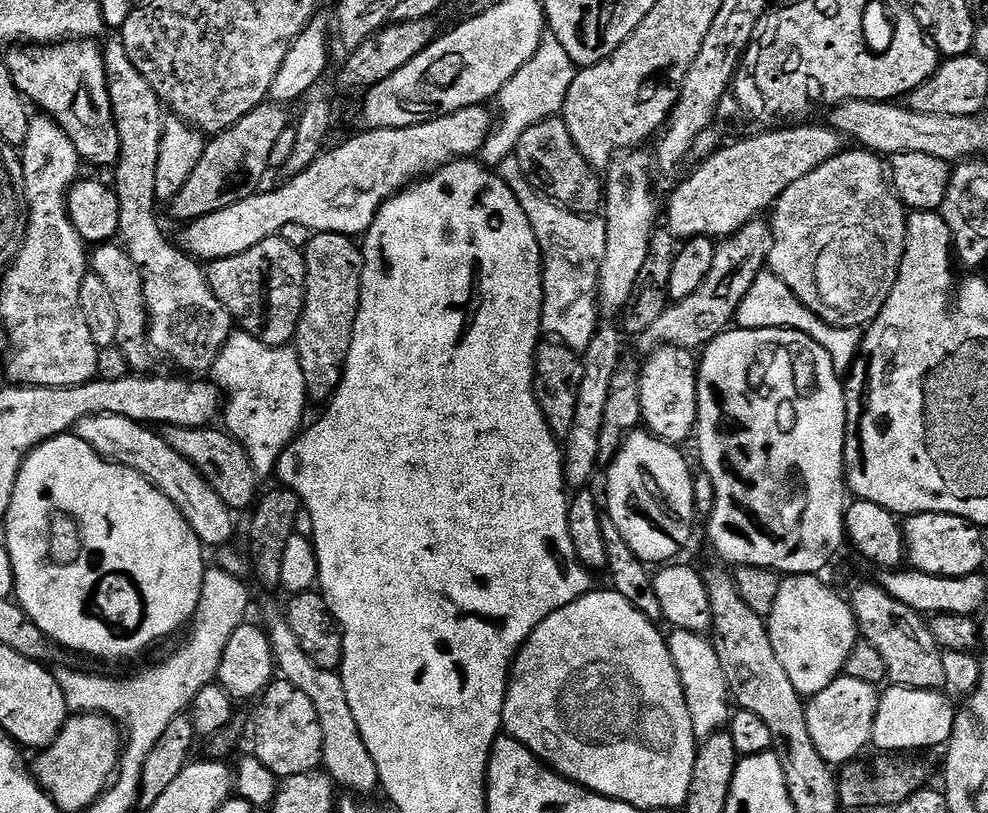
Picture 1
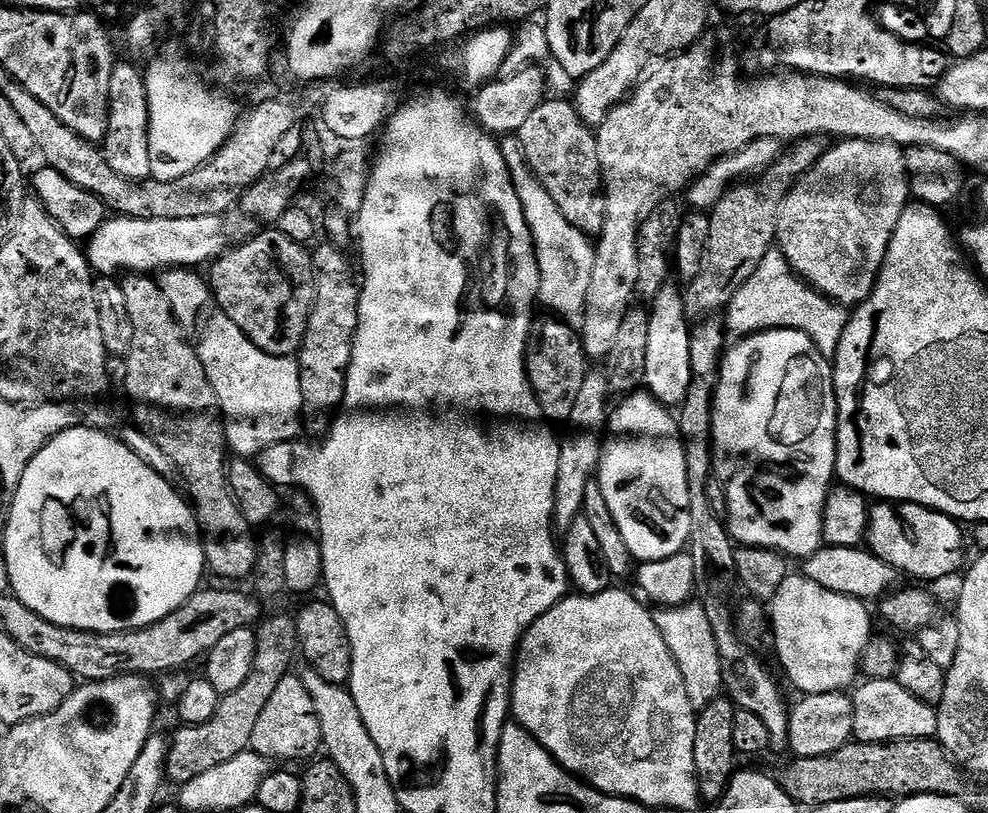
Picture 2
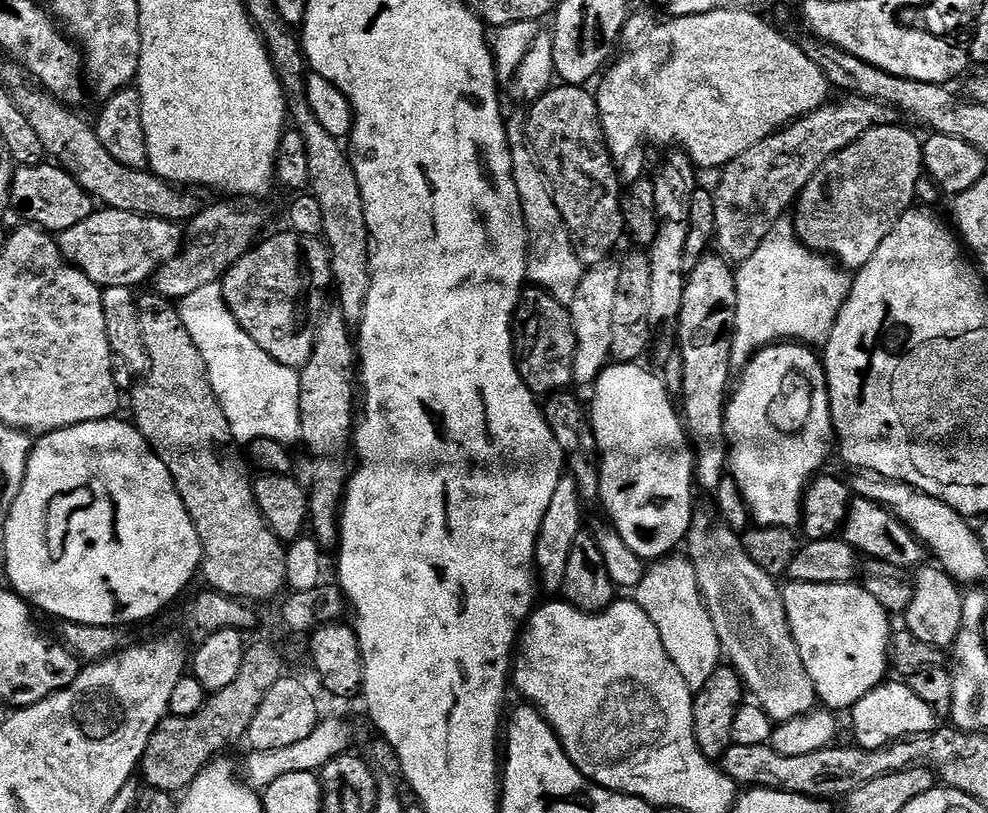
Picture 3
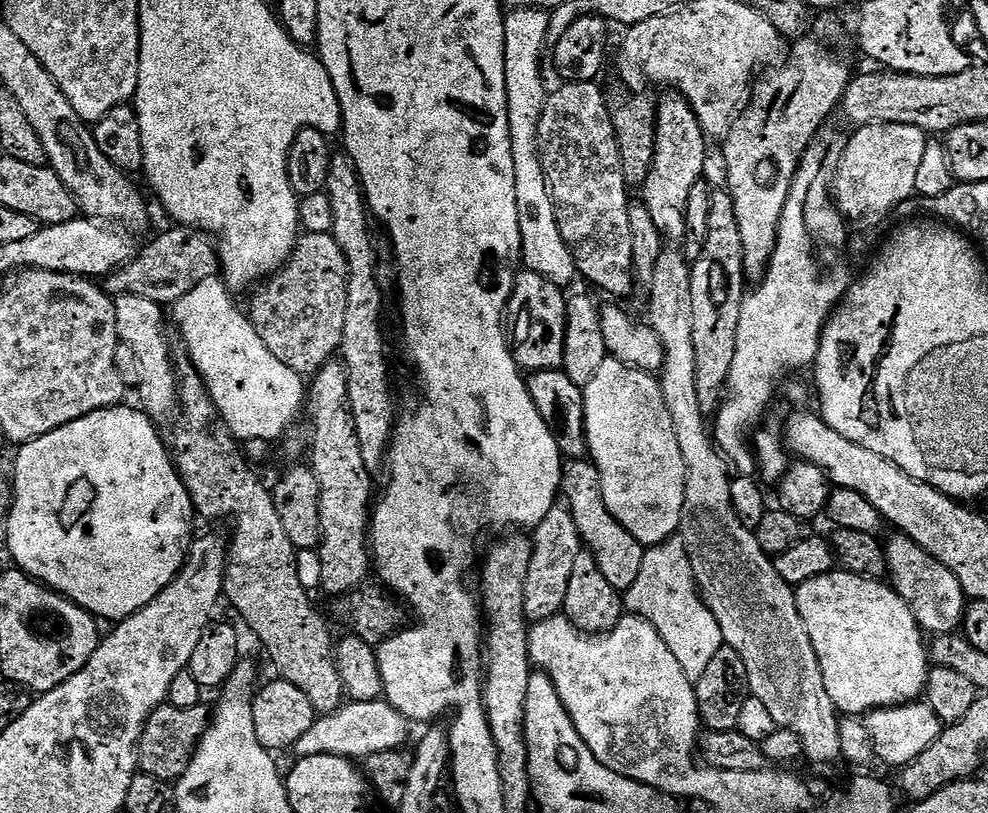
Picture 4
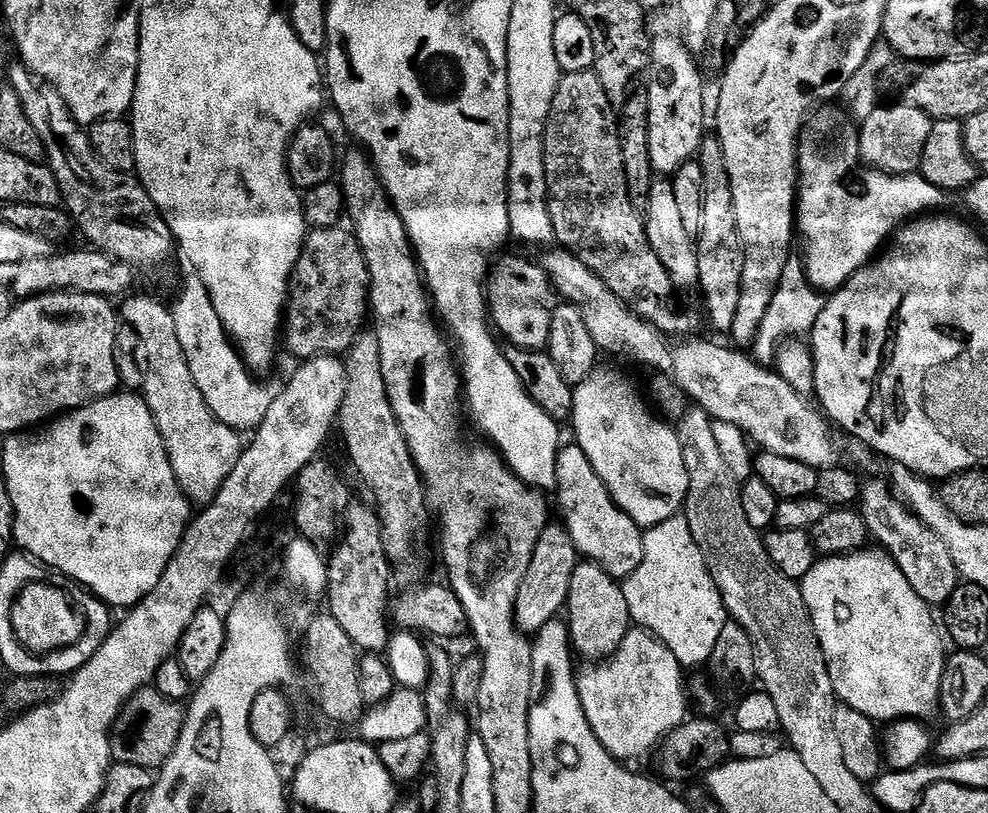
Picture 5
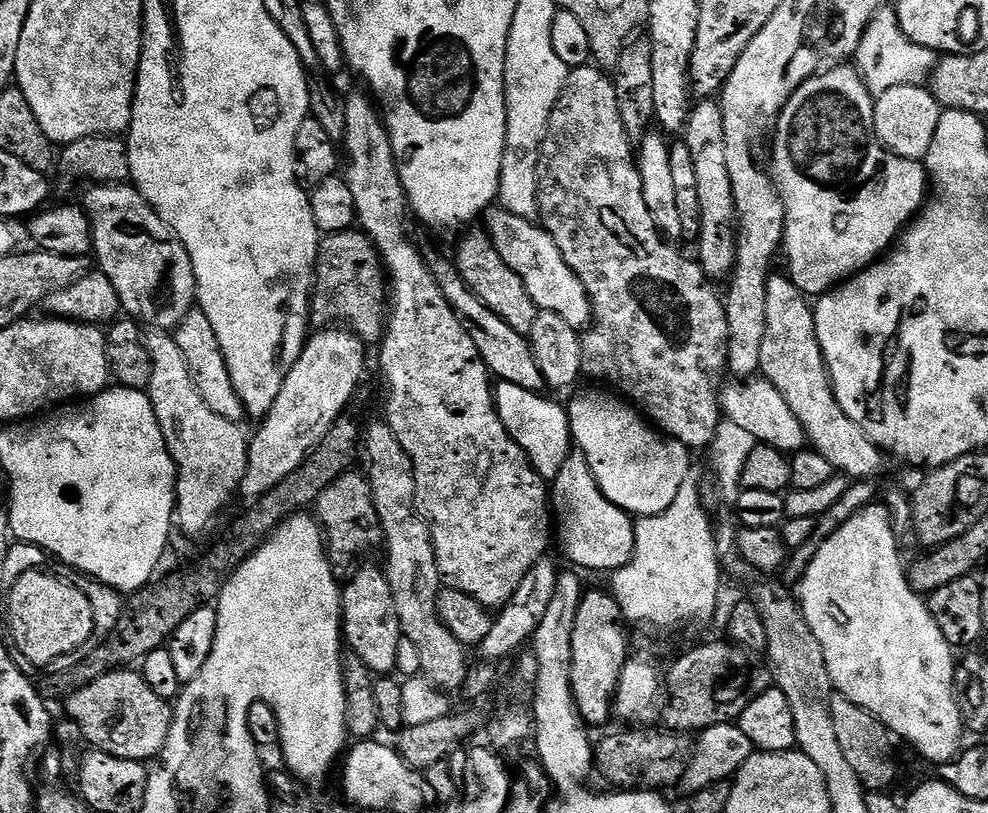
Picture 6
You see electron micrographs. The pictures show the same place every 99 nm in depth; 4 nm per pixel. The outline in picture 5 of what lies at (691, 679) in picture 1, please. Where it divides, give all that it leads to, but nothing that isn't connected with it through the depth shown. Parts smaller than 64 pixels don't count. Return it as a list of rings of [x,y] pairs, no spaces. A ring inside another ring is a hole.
[[[684,515],[672,516],[645,531],[642,562],[622,587],[633,625],[662,641],[666,650],[678,658],[681,669],[705,667],[711,661],[722,626],[730,617]],[[696,616],[704,616],[704,624],[692,624]]]

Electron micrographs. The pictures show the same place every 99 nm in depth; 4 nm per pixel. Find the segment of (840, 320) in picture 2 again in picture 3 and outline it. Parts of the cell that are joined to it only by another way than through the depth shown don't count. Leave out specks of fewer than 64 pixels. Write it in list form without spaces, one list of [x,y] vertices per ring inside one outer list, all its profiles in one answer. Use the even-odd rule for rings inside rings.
[[[788,218],[774,222],[770,234],[762,238],[758,250],[754,250],[750,258],[739,264],[735,274],[738,310],[736,324],[732,328],[732,366],[736,370],[743,370],[748,361],[769,344],[777,342],[799,342],[805,346],[827,344],[834,330],[834,322],[848,300],[853,282],[853,277],[841,268],[835,259],[806,247],[796,233],[795,223]]]

